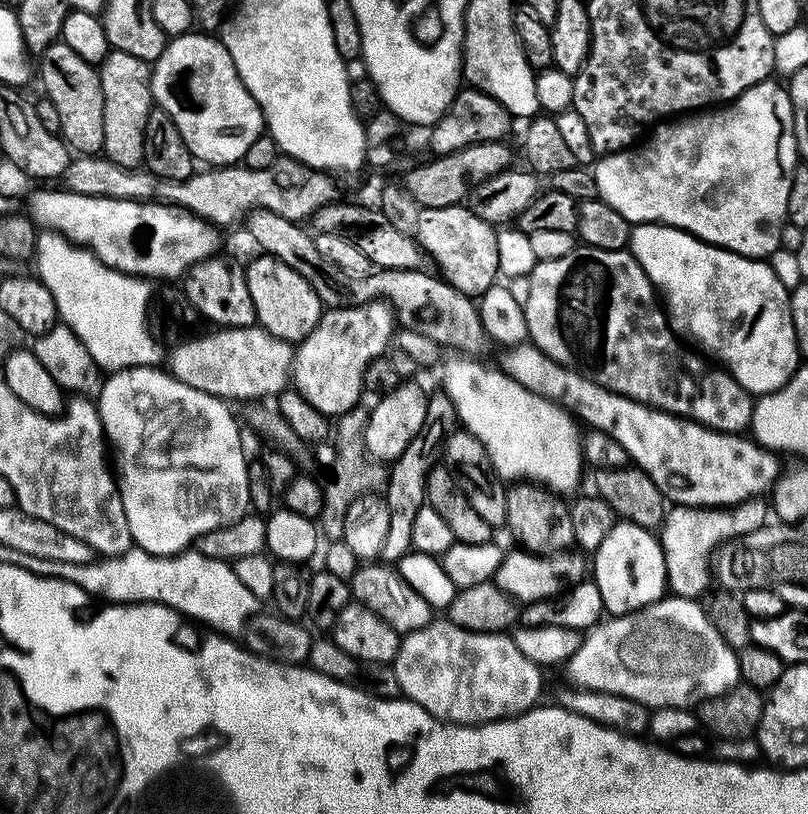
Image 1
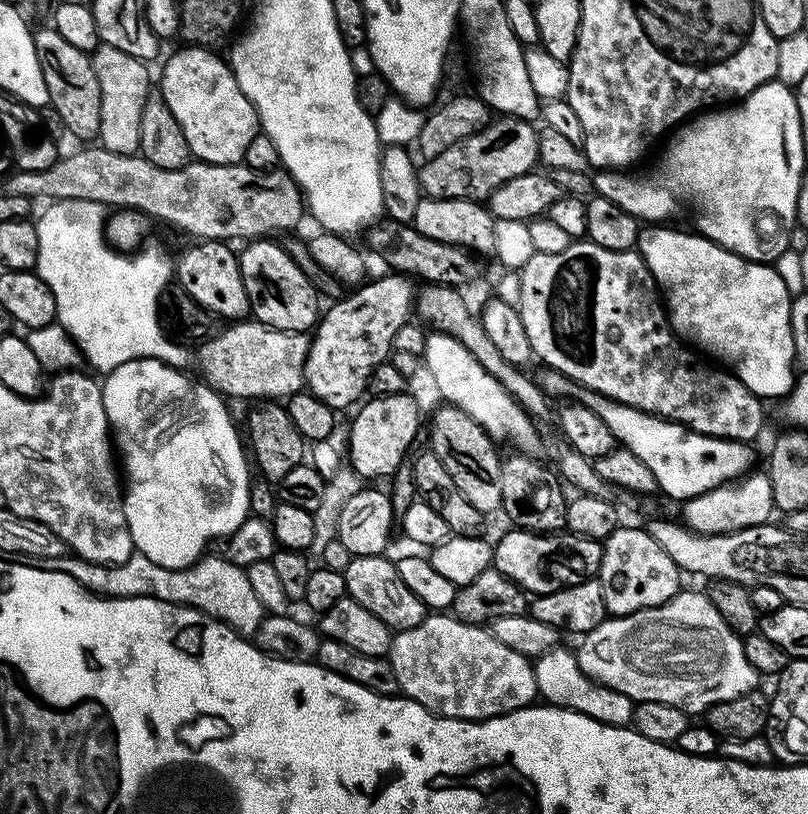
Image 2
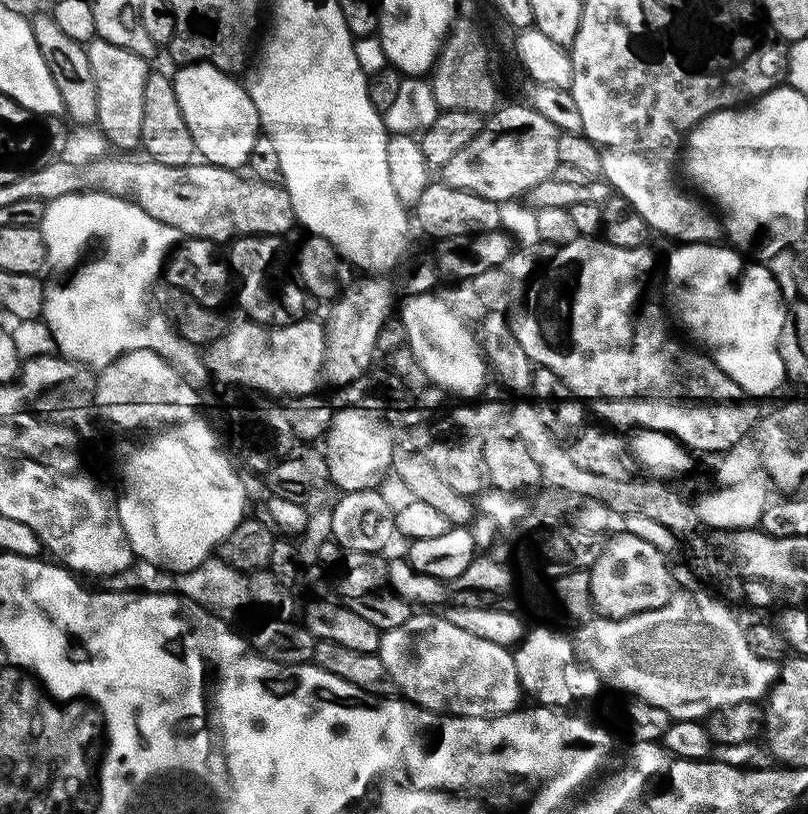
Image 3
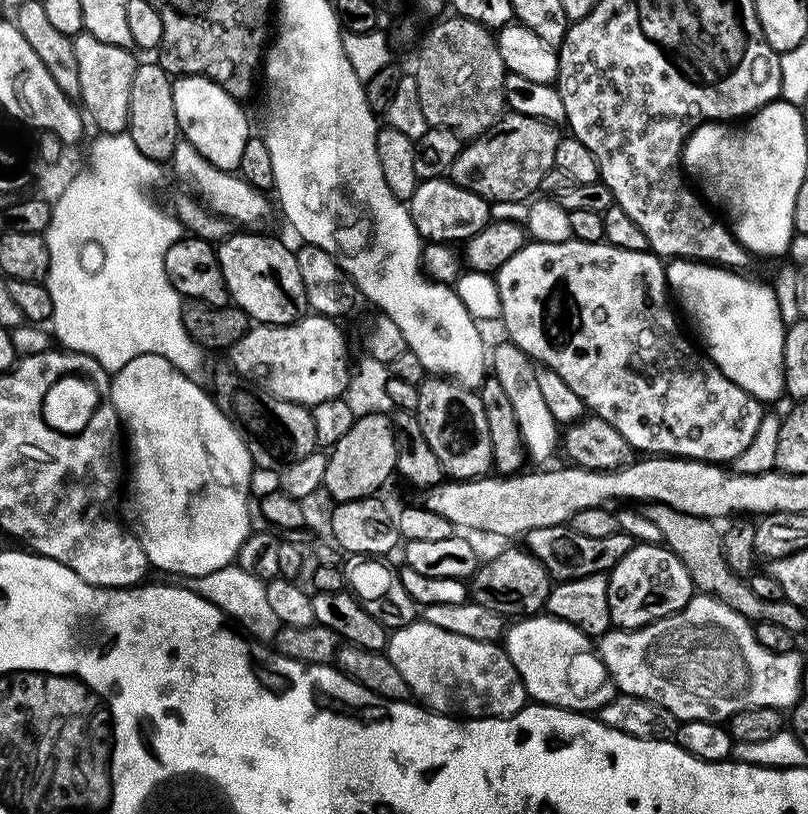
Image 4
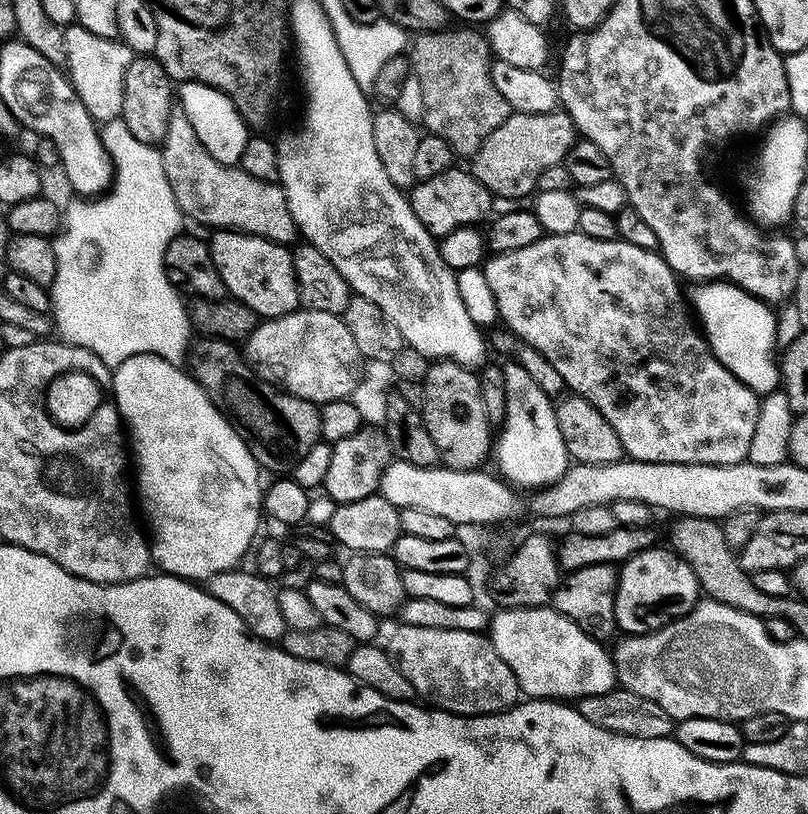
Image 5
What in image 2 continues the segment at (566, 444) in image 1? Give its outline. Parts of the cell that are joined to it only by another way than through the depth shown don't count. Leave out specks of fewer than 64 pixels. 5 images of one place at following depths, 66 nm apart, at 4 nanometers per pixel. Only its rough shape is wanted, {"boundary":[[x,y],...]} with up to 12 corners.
{"boundary":[[433,331],[422,351],[443,399],[493,440],[524,451],[537,421],[460,340]]}

